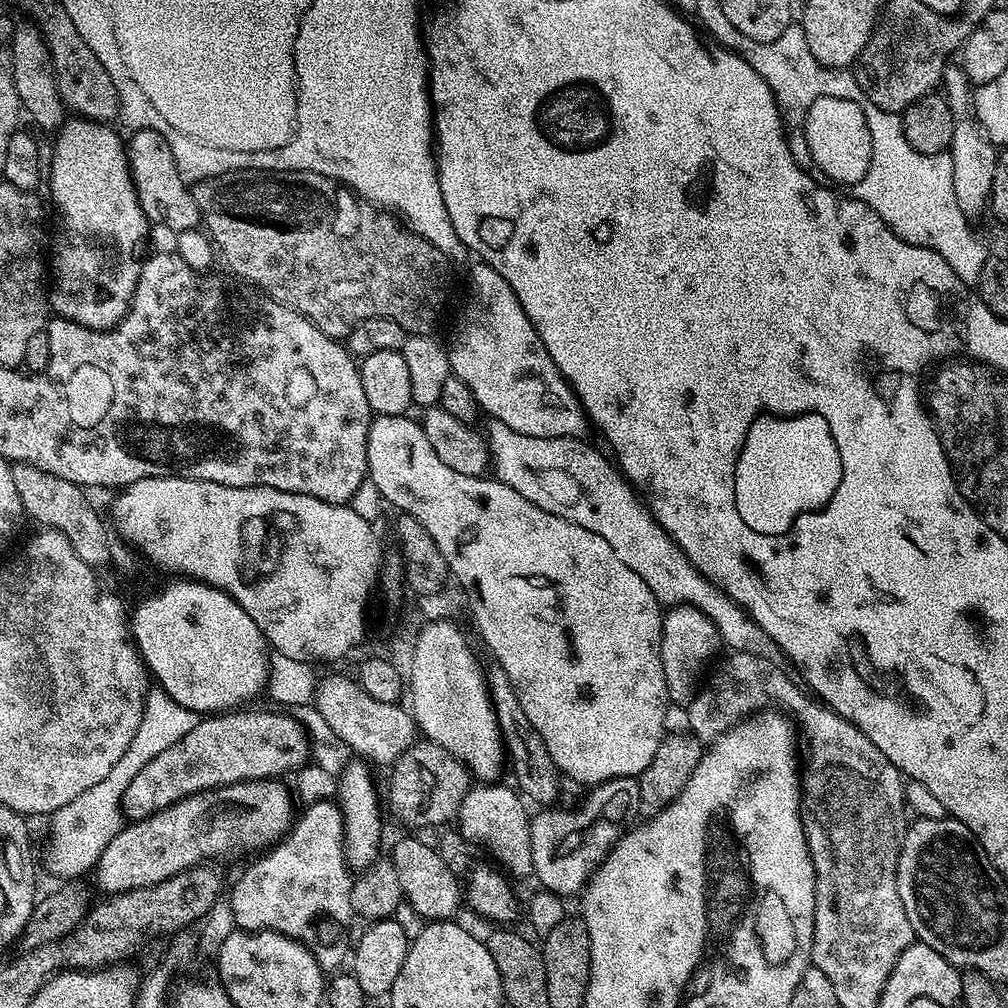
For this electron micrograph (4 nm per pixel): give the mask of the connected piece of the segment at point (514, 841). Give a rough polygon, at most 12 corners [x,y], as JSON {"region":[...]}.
{"region":[[503,784],[469,789],[456,826],[513,878],[534,874],[531,817]]}

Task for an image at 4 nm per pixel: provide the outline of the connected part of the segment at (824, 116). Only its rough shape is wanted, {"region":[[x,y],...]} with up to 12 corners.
{"region":[[823,96],[803,113],[821,177],[851,186],[870,166],[864,104]]}

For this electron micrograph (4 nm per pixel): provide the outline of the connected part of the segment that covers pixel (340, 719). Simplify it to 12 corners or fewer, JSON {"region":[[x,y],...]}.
{"region":[[328,676],[314,705],[357,757],[391,766],[418,729],[359,679]]}

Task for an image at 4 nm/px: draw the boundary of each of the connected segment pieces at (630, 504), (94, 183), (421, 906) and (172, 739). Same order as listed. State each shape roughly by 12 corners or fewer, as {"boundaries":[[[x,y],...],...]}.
{"boundaries":[[[489,419],[495,479],[610,542],[729,649],[776,644],[663,532],[607,455]],[[72,118],[46,188],[59,319],[107,332],[132,304],[150,221],[125,141]],[[408,834],[390,859],[425,921],[452,920],[462,904],[457,873]],[[159,688],[110,774],[51,813],[48,868],[80,876],[122,827],[126,788],[199,715]]]}

